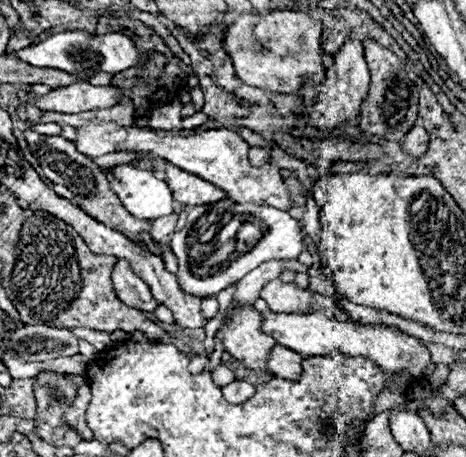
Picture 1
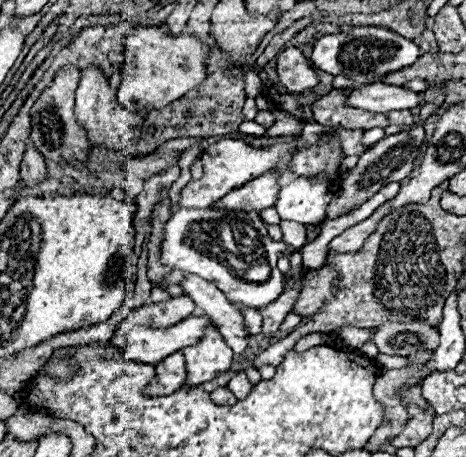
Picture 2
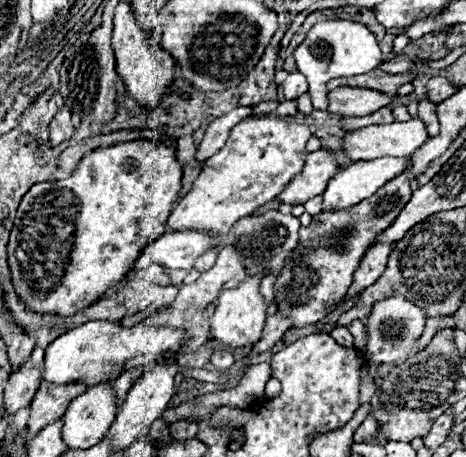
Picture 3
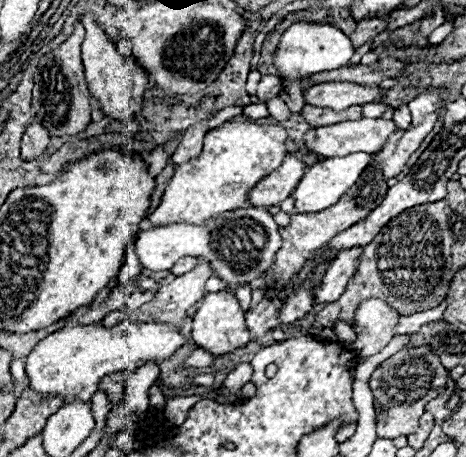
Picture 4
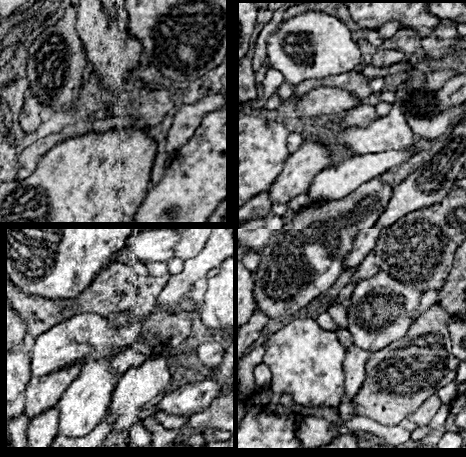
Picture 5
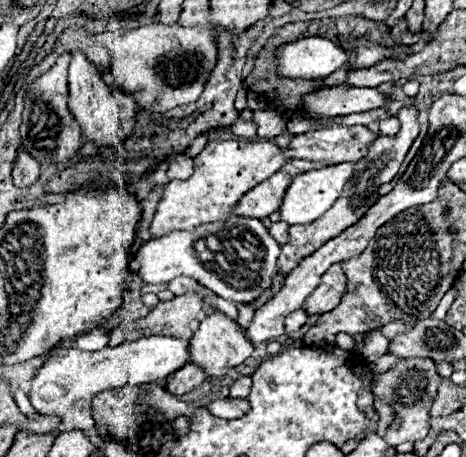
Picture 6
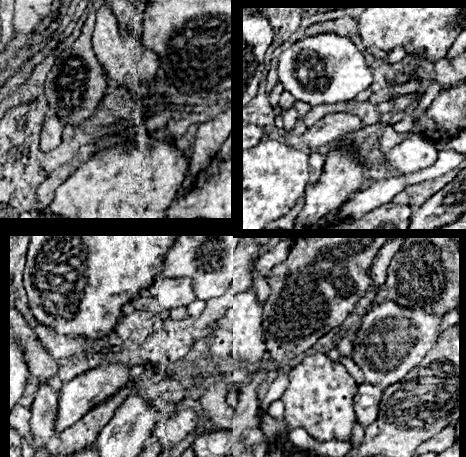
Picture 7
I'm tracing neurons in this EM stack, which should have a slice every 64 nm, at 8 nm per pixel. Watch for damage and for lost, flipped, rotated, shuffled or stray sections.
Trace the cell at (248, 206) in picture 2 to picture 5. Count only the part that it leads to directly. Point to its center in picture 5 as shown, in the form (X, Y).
(306, 164)

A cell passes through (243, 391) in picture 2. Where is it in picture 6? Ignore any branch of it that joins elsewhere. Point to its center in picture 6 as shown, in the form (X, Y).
(242, 388)

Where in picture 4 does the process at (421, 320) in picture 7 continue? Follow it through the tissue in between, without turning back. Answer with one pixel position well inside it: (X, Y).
(375, 321)

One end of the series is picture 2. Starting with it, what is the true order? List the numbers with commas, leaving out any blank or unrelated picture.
2, 1, 6, 4, 3, 5, 7

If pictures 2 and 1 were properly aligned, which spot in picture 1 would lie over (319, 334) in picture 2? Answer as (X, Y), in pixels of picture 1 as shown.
(140, 334)

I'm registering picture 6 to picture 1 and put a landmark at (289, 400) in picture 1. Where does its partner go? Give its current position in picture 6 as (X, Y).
(178, 422)

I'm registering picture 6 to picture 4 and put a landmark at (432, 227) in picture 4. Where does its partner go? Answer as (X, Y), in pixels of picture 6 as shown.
(427, 229)

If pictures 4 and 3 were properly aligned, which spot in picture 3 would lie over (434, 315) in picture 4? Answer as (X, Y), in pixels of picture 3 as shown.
(453, 322)

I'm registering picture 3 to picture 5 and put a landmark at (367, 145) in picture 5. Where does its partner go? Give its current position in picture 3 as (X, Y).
(387, 147)

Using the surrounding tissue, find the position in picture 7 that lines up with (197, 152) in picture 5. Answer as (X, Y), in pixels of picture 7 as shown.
(218, 173)

